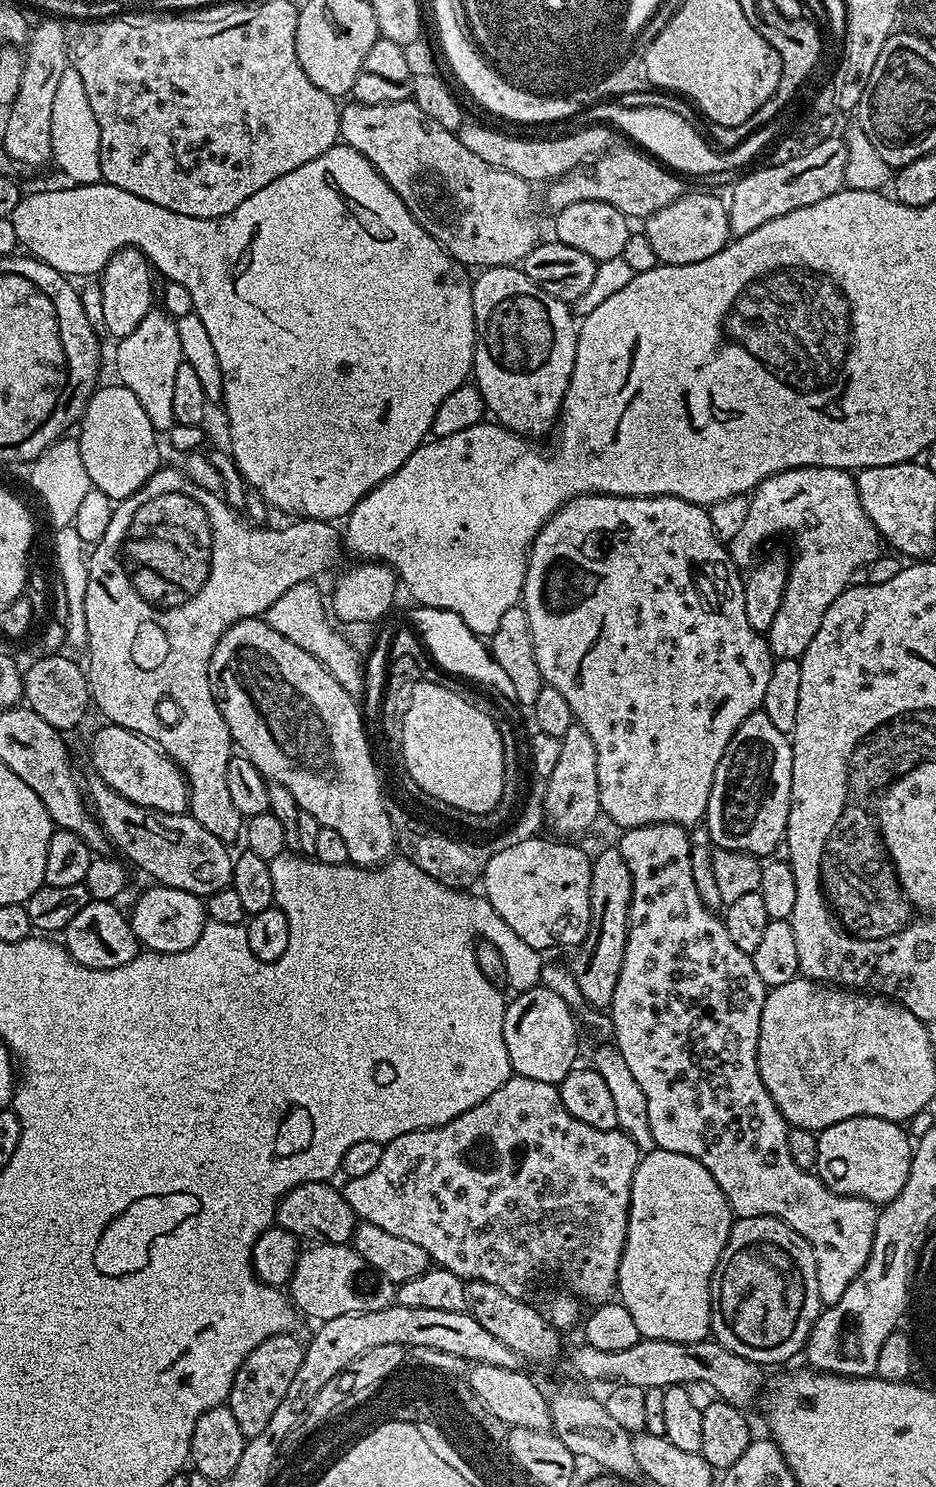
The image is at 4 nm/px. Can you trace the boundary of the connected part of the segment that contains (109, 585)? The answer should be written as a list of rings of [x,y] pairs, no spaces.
[[[179,467],[157,468],[156,473],[137,492],[130,494],[113,507],[106,532],[102,534],[101,540],[95,543],[87,557],[89,582],[86,585],[85,596],[86,630],[88,631],[86,675],[91,703],[95,707],[96,704],[100,707],[101,714],[105,716],[103,719],[107,723],[117,724],[126,730],[138,733],[145,740],[151,740],[160,751],[166,752],[175,764],[179,764],[181,772],[184,773],[184,779],[188,781],[190,815],[202,826],[206,826],[206,830],[217,834],[228,832],[229,841],[241,839],[246,820],[241,816],[238,806],[234,806],[234,802],[230,799],[230,789],[226,787],[226,766],[234,755],[234,745],[230,730],[226,726],[226,718],[222,718],[214,694],[210,690],[208,667],[210,658],[214,654],[214,646],[220,641],[227,628],[234,627],[240,620],[263,617],[268,608],[274,606],[274,602],[278,602],[278,598],[282,598],[286,590],[290,590],[290,586],[303,580],[316,578],[323,568],[330,567],[339,558],[340,552],[342,553],[342,536],[338,528],[335,528],[337,526],[335,523],[296,518],[291,521],[293,524],[288,524],[285,528],[251,528],[236,512],[239,511],[233,505],[226,503],[223,495],[202,490],[202,486],[194,486],[194,482],[190,482],[188,475]]]

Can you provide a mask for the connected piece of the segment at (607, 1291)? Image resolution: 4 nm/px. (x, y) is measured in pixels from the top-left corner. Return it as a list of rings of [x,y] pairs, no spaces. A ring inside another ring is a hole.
[[[514,1074],[506,1083],[498,1086],[498,1090],[490,1094],[490,1098],[466,1110],[466,1114],[458,1114],[458,1118],[437,1128],[402,1134],[385,1144],[378,1166],[374,1166],[374,1170],[370,1170],[370,1174],[365,1174],[362,1178],[348,1180],[342,1191],[346,1202],[350,1202],[350,1208],[354,1210],[357,1221],[373,1224],[398,1238],[415,1242],[430,1254],[439,1267],[458,1274],[465,1282],[481,1280],[490,1286],[498,1286],[498,1290],[502,1290],[508,1296],[521,1298],[531,1297],[531,1292],[536,1292],[539,1288],[552,1288],[555,1284],[561,1284],[564,1287],[561,1289],[567,1290],[575,1299],[585,1305],[595,1306],[609,1303],[618,1292],[618,1266],[622,1262],[630,1214],[630,1186],[634,1182],[634,1170],[638,1170],[641,1155],[642,1148],[639,1148],[624,1130],[594,1130],[594,1126],[578,1122],[578,1118],[574,1118],[562,1106],[557,1085],[550,1082],[534,1082],[534,1078],[522,1078]]]

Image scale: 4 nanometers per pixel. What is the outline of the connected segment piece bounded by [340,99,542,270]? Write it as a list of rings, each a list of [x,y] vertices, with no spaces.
[[[411,99],[399,100],[393,104],[358,104],[348,102],[348,105],[343,105],[343,107],[340,108],[340,140],[343,141],[343,143],[349,144],[354,150],[358,150],[358,154],[362,154],[370,161],[374,166],[374,170],[378,170],[378,174],[382,174],[382,178],[388,183],[390,190],[394,190],[398,194],[398,198],[402,198],[406,210],[410,210],[410,214],[413,218],[417,220],[458,263],[471,266],[473,269],[476,267],[476,270],[516,266],[527,258],[530,254],[530,250],[534,250],[536,245],[541,243],[540,216],[536,213],[536,200],[532,197],[533,185],[529,183],[529,181],[518,178],[518,174],[510,174],[506,170],[491,168],[489,164],[482,162],[482,158],[478,158],[478,154],[473,154],[471,150],[466,150],[466,146],[462,146],[462,142],[457,133],[446,130],[446,126],[438,126],[438,122],[431,120]]]

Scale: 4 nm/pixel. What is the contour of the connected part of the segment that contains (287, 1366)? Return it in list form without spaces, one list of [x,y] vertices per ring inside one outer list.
[[[280,1332],[276,1336],[266,1338],[238,1366],[234,1374],[234,1382],[230,1386],[230,1394],[226,1401],[226,1406],[230,1414],[234,1414],[234,1419],[238,1422],[238,1430],[242,1430],[244,1437],[259,1434],[270,1422],[270,1417],[274,1415],[274,1410],[282,1402],[286,1395],[286,1389],[290,1386],[290,1381],[294,1379],[294,1374],[298,1374],[298,1366],[302,1366],[305,1345],[299,1344],[288,1332]]]

